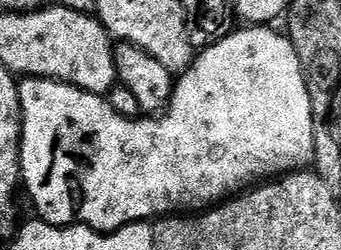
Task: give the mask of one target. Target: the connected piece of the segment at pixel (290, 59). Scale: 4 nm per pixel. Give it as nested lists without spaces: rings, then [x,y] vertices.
[[[248,25],[243,29],[245,31],[233,30],[225,39],[212,47],[203,48],[193,58],[192,65],[175,80],[172,100],[159,117],[144,117],[139,121],[124,119],[109,105],[107,98],[92,95],[81,87],[72,86],[71,83],[59,83],[57,79],[21,78],[18,86],[24,124],[20,142],[20,170],[23,190],[28,190],[28,195],[36,206],[35,214],[56,227],[79,225],[107,233],[131,223],[152,221],[157,217],[175,216],[177,213],[200,213],[224,203],[233,192],[240,193],[261,181],[272,181],[277,177],[311,168],[315,161],[315,131],[318,123],[312,118],[310,95],[294,45],[287,34],[279,35],[278,32],[272,31],[276,29],[268,25]]]

